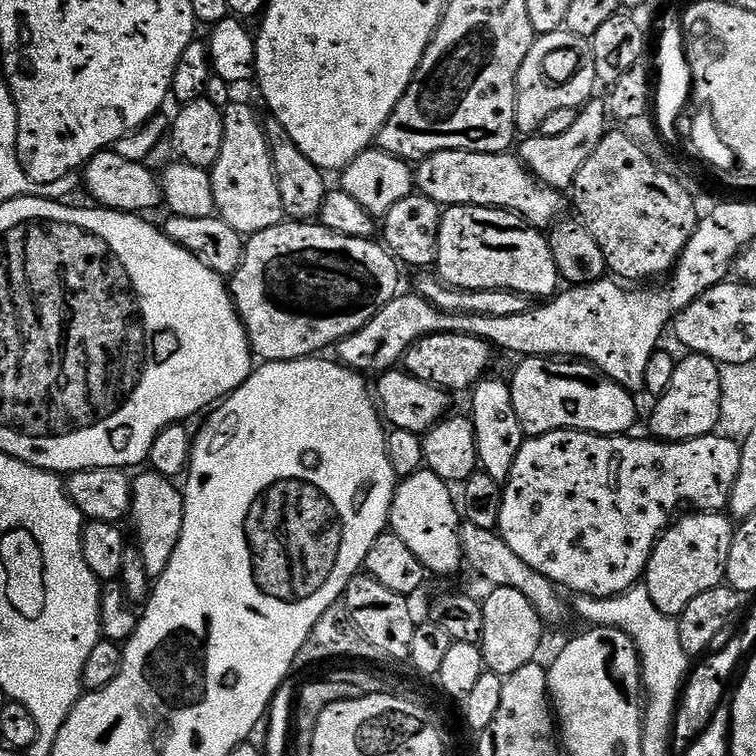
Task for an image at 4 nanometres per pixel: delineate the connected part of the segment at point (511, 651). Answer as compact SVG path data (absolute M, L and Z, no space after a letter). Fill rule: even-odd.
M510 586L493 587L488 597L483 597L482 634L480 635L480 653L484 659L484 667L489 672L496 672L500 677L506 677L518 666L530 662L540 648L540 627L542 621L539 614L526 602L520 591Z

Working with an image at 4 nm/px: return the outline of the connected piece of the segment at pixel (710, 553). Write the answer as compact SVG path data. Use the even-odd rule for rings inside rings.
M688 510L677 515L656 539L644 567L642 586L650 594L650 602L675 618L694 594L702 594L702 590L721 583L733 527L733 521L723 511Z

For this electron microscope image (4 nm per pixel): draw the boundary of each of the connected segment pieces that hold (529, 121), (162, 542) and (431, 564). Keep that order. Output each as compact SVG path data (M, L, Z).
M567 30L539 33L530 50L526 50L526 58L522 58L516 75L514 118L517 133L535 133L550 110L559 110L562 106L579 109L593 95L592 87L597 84L592 46L585 37Z
M140 470L144 472L140 472L137 474L137 476L133 475L131 477L132 482L132 501L130 502L128 506L128 513L127 513L127 519L130 521L132 519L132 532L130 528L130 536L131 539L134 541L135 546L138 548L138 550L141 551L142 554L142 566L146 566L146 574L149 578L155 578L162 574L162 570L166 570L166 562L170 562L170 554L174 554L174 546L178 542L178 538L180 537L180 531L182 530L182 518L184 517L184 494L183 491L179 487L176 488L171 479L167 476L159 476L157 472L151 471L151 470Z
M426 466L417 472L410 473L397 483L390 510L388 511L387 527L422 562L422 566L429 572L437 572L440 576L448 576L462 568L460 554L460 526L461 513L458 511L457 501L454 499L449 485L438 474L434 474Z

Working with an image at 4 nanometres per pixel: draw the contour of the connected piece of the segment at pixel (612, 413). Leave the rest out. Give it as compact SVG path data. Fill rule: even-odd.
M526 356L515 362L508 389L525 437L559 428L618 436L627 433L636 420L635 395L592 364L555 356Z

